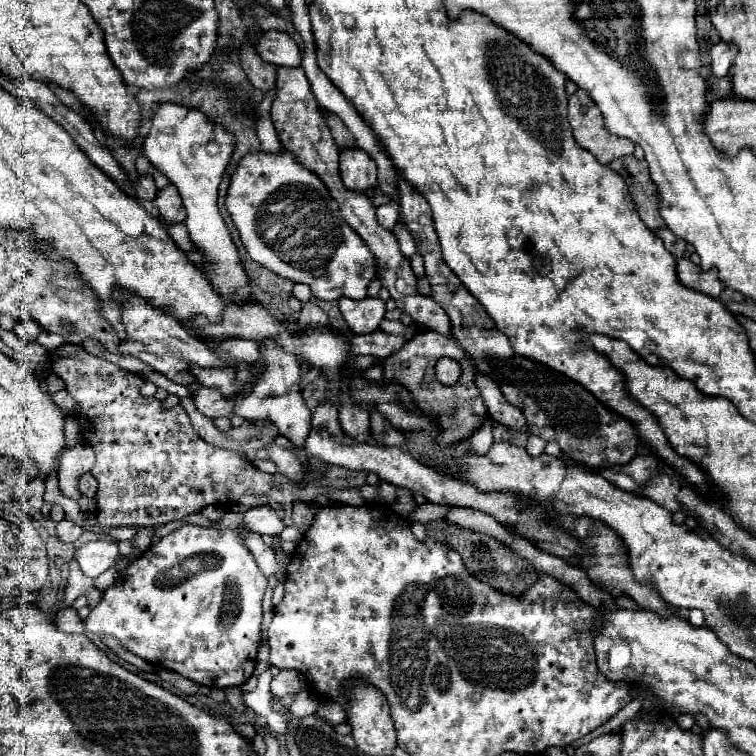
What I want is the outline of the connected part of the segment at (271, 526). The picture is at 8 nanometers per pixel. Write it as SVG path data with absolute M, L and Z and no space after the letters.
M262 503L260 507L248 509L244 513L244 525L248 525L258 535L270 535L270 537L276 537L276 535L280 537L280 533L286 527L268 503Z

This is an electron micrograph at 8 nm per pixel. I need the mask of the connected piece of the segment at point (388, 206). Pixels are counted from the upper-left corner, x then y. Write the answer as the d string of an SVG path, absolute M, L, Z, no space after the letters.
M390 201L390 203L384 203L376 209L376 219L378 223L384 227L384 229L392 229L398 221L398 205L396 201Z

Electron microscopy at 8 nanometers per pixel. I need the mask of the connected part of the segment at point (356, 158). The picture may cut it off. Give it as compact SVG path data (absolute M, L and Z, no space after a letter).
M350 147L340 153L340 177L348 189L368 191L376 185L378 169L366 151Z

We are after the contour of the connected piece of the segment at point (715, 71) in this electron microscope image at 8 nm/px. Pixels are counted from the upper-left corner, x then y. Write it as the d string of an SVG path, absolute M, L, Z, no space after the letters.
M718 43L712 47L710 51L712 55L712 75L716 77L724 77L736 57L736 45L730 45L730 43Z

